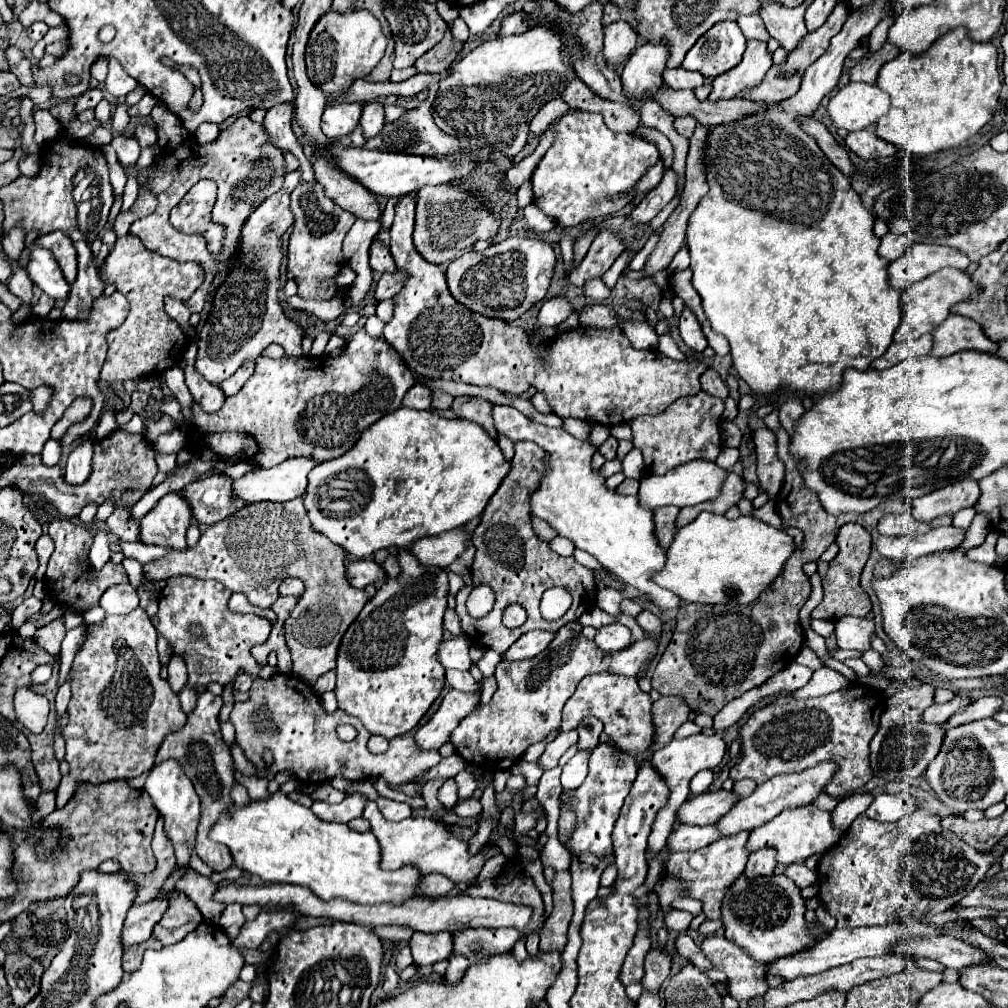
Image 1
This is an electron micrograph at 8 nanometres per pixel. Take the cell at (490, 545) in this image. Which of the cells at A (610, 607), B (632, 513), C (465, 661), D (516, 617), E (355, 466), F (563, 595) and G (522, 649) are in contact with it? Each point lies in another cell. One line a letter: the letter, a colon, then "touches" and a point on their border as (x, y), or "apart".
A: touches (596, 597)
B: touches (544, 471)
C: touches (467, 637)
D: touches (504, 611)
E: touches (496, 489)
F: touches (542, 595)
G: touches (527, 632)

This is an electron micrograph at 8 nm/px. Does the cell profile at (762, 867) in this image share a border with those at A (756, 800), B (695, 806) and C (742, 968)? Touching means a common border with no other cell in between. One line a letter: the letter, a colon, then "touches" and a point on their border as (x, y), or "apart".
A: apart
B: apart
C: apart

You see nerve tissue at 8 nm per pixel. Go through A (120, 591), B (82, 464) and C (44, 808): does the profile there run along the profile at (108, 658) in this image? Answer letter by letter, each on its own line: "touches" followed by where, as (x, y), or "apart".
A: touches (122, 614)
B: apart
C: touches (56, 800)

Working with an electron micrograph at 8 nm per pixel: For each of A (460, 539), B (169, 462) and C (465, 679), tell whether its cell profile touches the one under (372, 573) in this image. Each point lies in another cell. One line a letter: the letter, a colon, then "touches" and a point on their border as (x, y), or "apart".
A: apart
B: apart
C: apart

